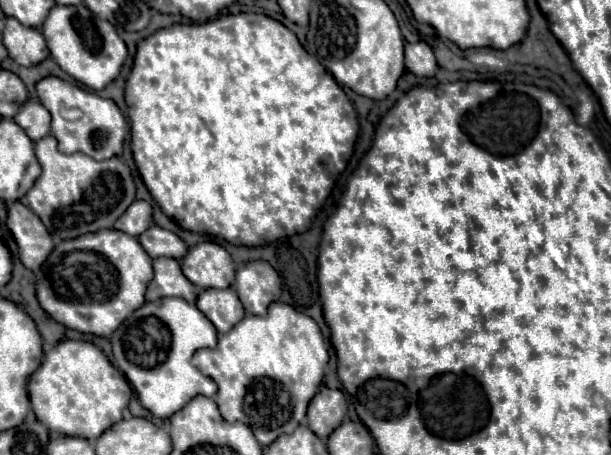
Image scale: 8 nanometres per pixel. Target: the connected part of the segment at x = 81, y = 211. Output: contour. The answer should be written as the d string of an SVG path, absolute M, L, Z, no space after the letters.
M54 136L38 140L34 144L34 150L42 166L42 174L28 190L26 198L30 202L32 212L42 220L42 224L56 240L70 240L82 234L114 228L114 222L126 212L126 208L136 198L132 172L118 156L104 162L96 162L84 154L68 156L58 152L58 142Z

